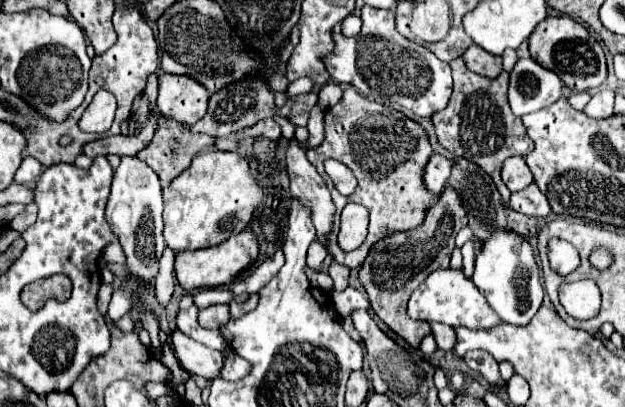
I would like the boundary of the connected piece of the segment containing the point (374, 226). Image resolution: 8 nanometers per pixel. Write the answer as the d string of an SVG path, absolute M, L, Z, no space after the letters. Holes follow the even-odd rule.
M348 87L344 91L344 97L336 107L326 111L324 121L326 121L324 143L316 149L308 149L306 155L308 155L308 161L324 177L330 191L332 191L332 183L330 183L328 175L324 173L326 159L342 161L346 167L350 167L350 171L354 173L354 177L358 181L358 187L350 197L342 197L338 191L332 191L332 199L336 203L336 213L330 243L328 243L328 253L334 257L334 261L354 269L364 263L364 257L368 255L370 247L376 241L380 241L380 237L388 237L388 233L408 231L408 229L414 229L416 225L420 225L420 221L424 219L424 213L428 211L428 205L432 205L432 201L436 201L438 195L428 193L422 183L424 165L428 163L428 157L432 155L432 147L428 143L426 131L410 119L404 119L402 125L388 125L384 129L378 129L378 103L364 99L352 87ZM348 201L360 203L370 211L368 237L358 249L354 249L350 253L342 251L336 241L340 214Z

